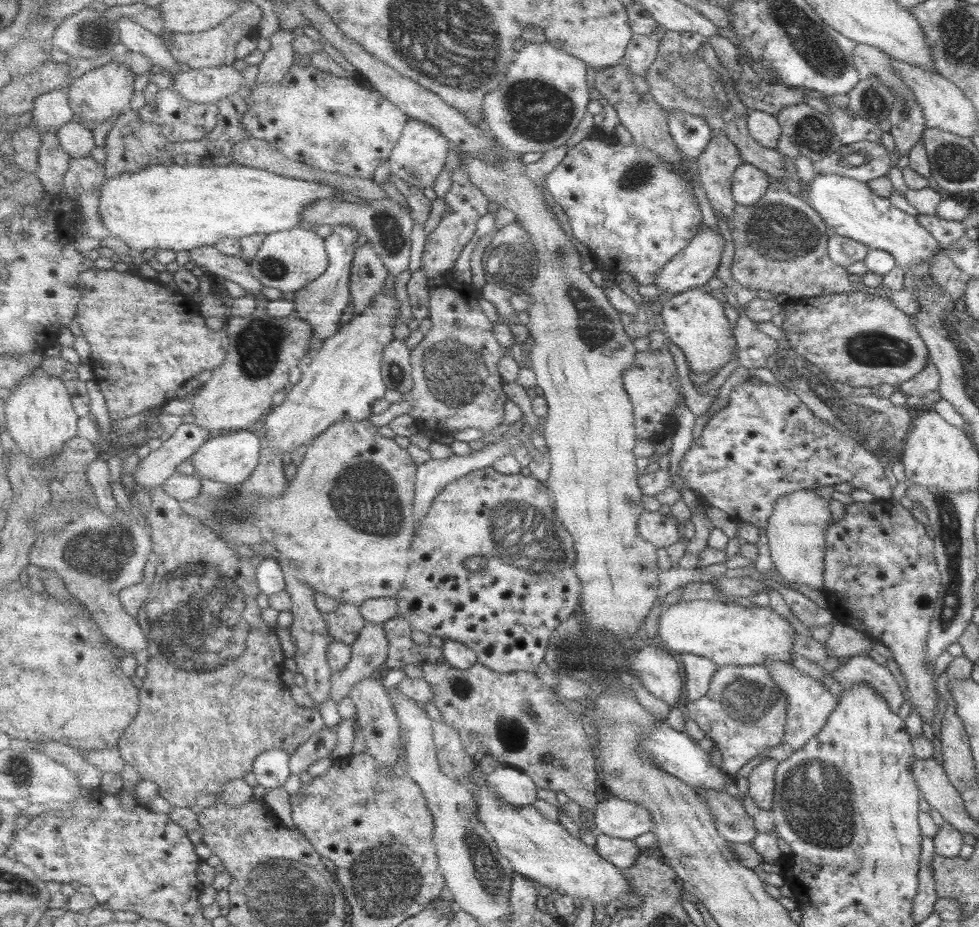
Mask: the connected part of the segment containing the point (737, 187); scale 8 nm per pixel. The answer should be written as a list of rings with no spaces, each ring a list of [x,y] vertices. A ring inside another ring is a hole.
[[[742,162],[736,168],[731,184],[733,199],[739,205],[751,206],[759,200],[768,187],[768,175],[752,164]]]

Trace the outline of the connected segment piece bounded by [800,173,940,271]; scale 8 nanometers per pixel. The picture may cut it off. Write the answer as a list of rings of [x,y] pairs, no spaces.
[[[816,173],[813,177],[809,185],[805,187],[805,190],[802,190],[803,187],[800,186],[800,191],[803,191],[803,196],[805,197],[805,202],[813,208],[813,210],[822,218],[825,227],[828,229],[829,233],[832,234],[840,234],[841,236],[846,236],[847,238],[852,238],[868,248],[877,249],[879,251],[887,252],[894,259],[895,265],[901,269],[901,271],[907,271],[909,267],[913,267],[913,265],[919,265],[919,263],[923,263],[925,261],[926,266],[929,267],[929,259],[933,256],[934,252],[940,250],[939,243],[931,236],[930,232],[927,232],[917,221],[916,217],[911,216],[909,214],[903,213],[903,211],[897,209],[895,206],[891,205],[889,201],[882,196],[877,196],[867,185],[865,182],[859,182],[858,180],[853,180],[844,176],[837,176],[835,174],[821,174]]]

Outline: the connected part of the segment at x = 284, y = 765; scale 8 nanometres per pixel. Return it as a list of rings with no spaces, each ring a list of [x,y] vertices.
[[[279,749],[262,752],[254,762],[254,774],[258,784],[268,791],[284,787],[289,776],[293,774],[290,757],[287,751]]]

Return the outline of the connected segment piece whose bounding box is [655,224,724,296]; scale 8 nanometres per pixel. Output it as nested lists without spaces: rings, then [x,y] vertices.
[[[702,224],[698,229],[698,234],[695,235],[694,239],[691,239],[689,246],[675,256],[674,260],[665,265],[665,269],[660,272],[655,285],[665,292],[664,296],[667,293],[679,294],[696,286],[705,286],[707,280],[713,276],[720,264],[723,242],[723,238],[717,229],[711,229]]]

